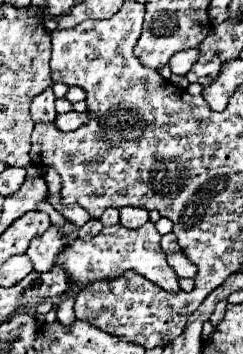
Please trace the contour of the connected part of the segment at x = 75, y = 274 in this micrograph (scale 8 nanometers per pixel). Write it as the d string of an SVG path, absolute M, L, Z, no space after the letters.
M153 222L143 224L137 230L127 230L121 224L117 226L109 226L103 228L95 238L91 240L75 240L71 246L67 246L59 256L57 256L57 264L63 264L63 268L67 270L67 274L71 276L71 280L83 288L91 282L97 280L107 280L113 276L121 276L127 270L135 270L139 274L143 274L147 280L151 280L153 284L161 286L167 292L179 292L179 284L177 284L177 274L173 272L173 268L167 264L165 260L165 252L161 252L159 246L159 232L155 230Z

